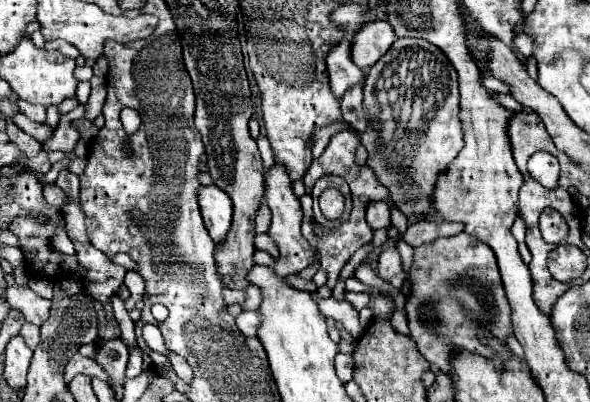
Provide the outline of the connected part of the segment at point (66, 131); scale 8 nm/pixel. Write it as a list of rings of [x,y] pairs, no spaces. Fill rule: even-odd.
[[[74,108],[72,112],[64,114],[60,126],[54,130],[52,138],[46,142],[46,150],[58,150],[58,152],[64,152],[66,158],[72,158],[74,150],[76,150],[76,144],[80,140],[80,134],[78,130],[70,124],[74,118],[82,118],[84,116],[84,108]]]

